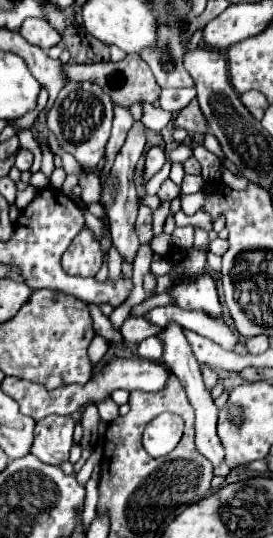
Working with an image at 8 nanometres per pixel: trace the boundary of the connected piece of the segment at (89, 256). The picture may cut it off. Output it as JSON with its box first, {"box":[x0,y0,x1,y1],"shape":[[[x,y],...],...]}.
{"box":[61,225,103,277],"shape":[[[83,225],[79,235],[71,241],[69,249],[61,259],[63,271],[79,277],[93,277],[103,265],[103,253],[99,253],[99,243],[89,225]]]}

